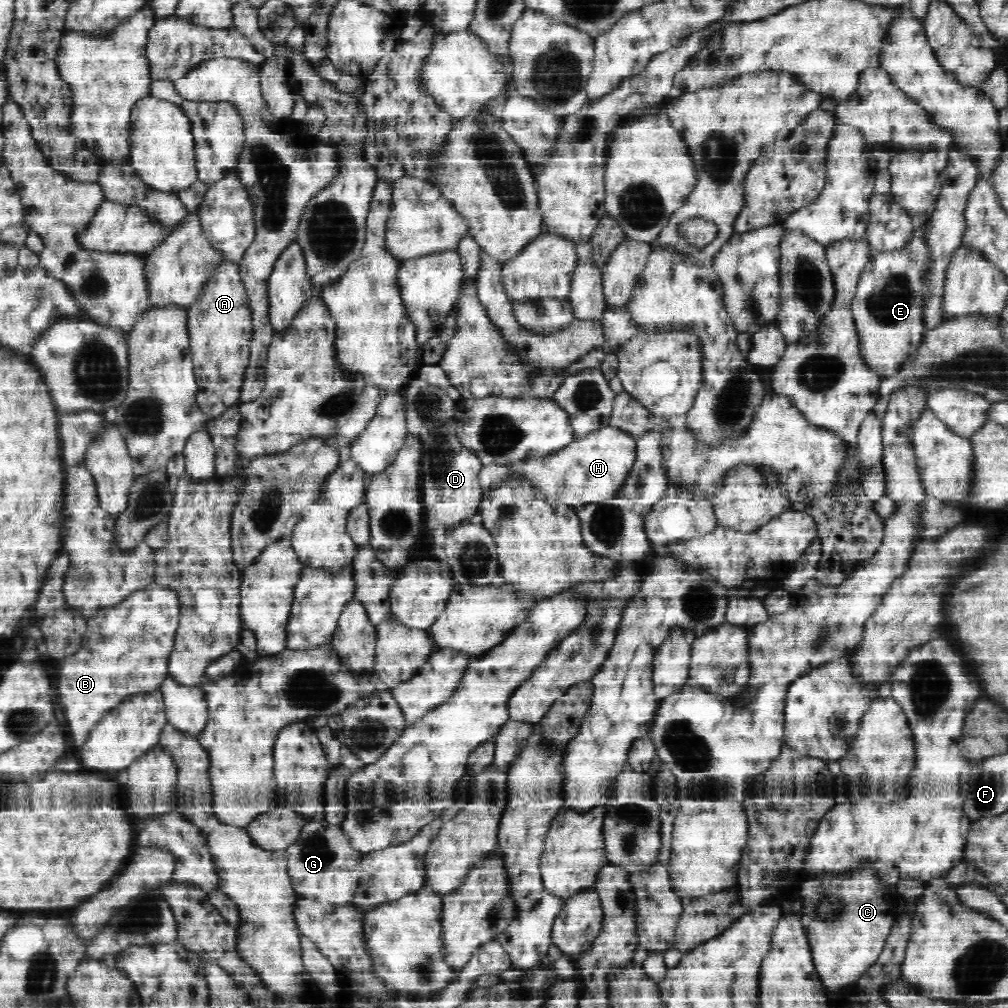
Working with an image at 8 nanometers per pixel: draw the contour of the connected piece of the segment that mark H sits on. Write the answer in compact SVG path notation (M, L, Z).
M611 425L596 429L575 439L553 453L518 459L507 464L510 477L525 480L545 502L568 504L577 508L588 503L600 503L616 496L637 457L637 441L627 432Z

